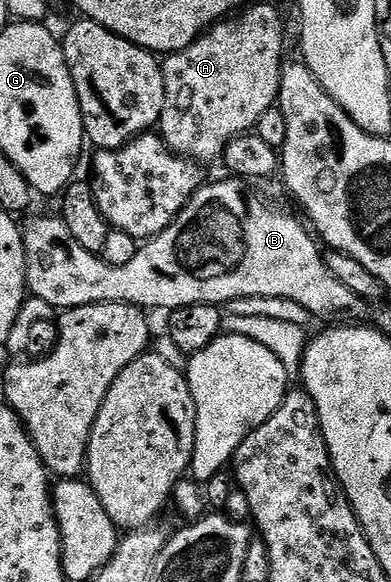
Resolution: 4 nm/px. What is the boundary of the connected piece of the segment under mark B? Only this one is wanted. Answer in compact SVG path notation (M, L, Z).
M213 182L202 185L200 190L195 191L193 199L185 205L183 212L179 212L177 219L165 229L157 238L148 239L138 249L135 257L127 264L122 266L112 266L107 264L104 258L87 252L87 248L83 248L83 244L79 244L79 240L75 240L75 236L71 236L71 228L67 228L67 224L59 216L53 218L33 218L29 223L23 226L23 241L25 244L25 280L27 290L34 298L42 298L47 303L56 307L58 311L64 312L74 310L80 306L91 306L94 302L126 302L129 306L140 306L153 310L165 310L164 312L172 312L181 306L190 306L191 304L199 304L200 302L212 302L214 304L226 304L236 298L286 298L289 301L295 301L296 304L302 305L303 308L309 310L310 315L321 318L337 318L333 320L361 320L365 314L366 299L356 298L350 290L327 268L323 257L323 250L315 241L314 235L301 227L302 219L300 217L292 218L289 214L284 214L281 210L276 210L273 206L268 206L265 202L260 202L257 198L244 198L241 195L240 183L234 182Z

